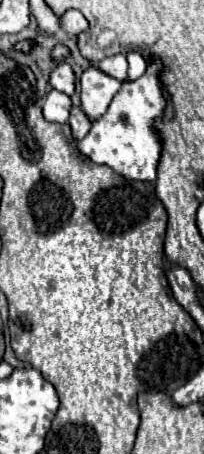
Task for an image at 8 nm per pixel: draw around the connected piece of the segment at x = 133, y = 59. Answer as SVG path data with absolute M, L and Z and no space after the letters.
M130 51L130 53L126 53L126 59L128 59L128 63L130 63L130 69L128 69L128 77L126 77L126 79L136 79L136 77L140 77L140 75L144 73L144 69L146 69L144 57L142 57L138 51Z

